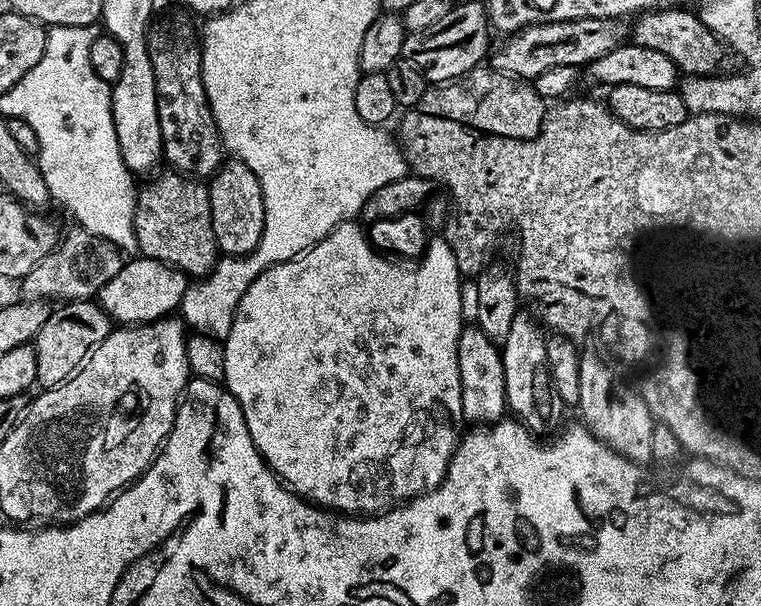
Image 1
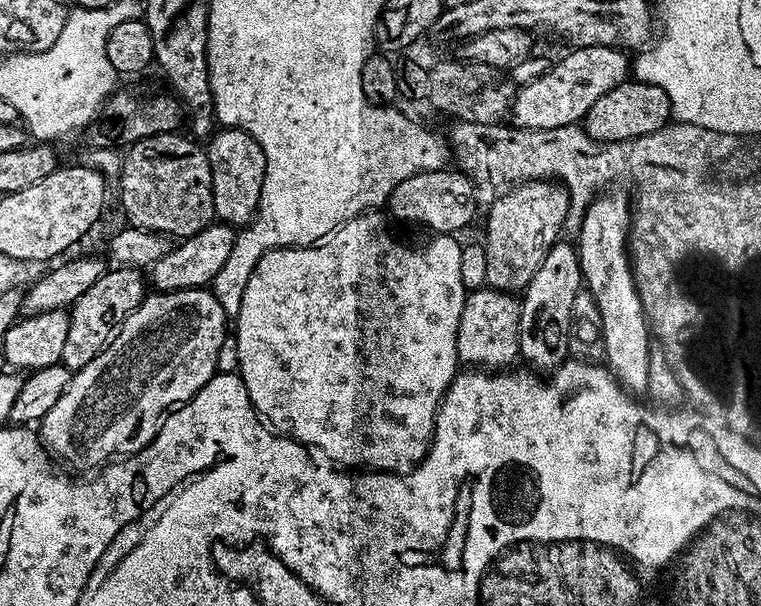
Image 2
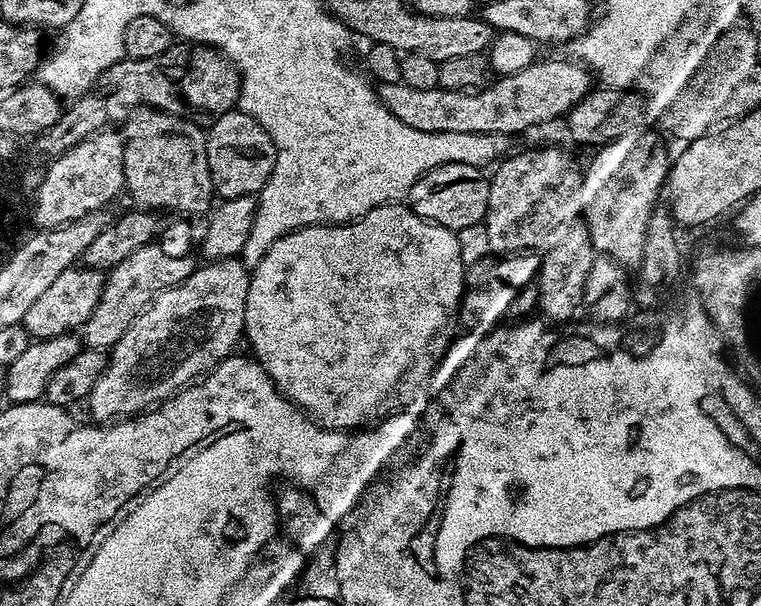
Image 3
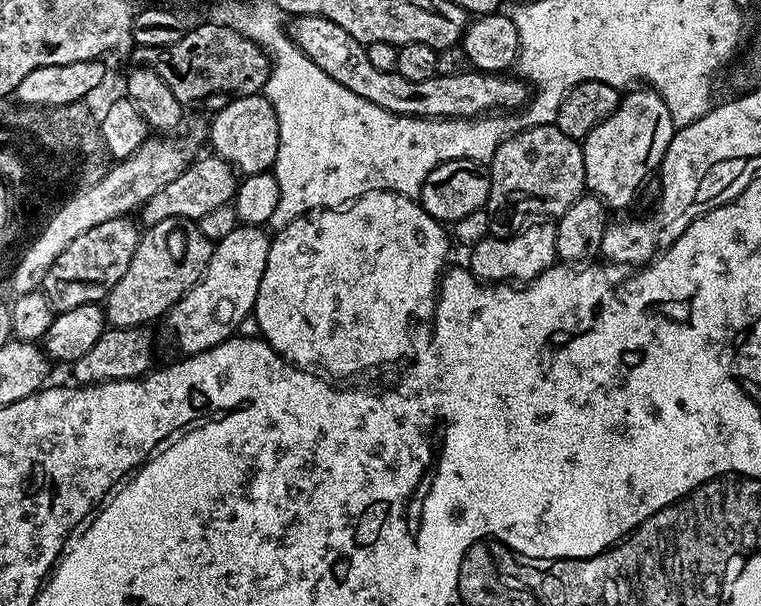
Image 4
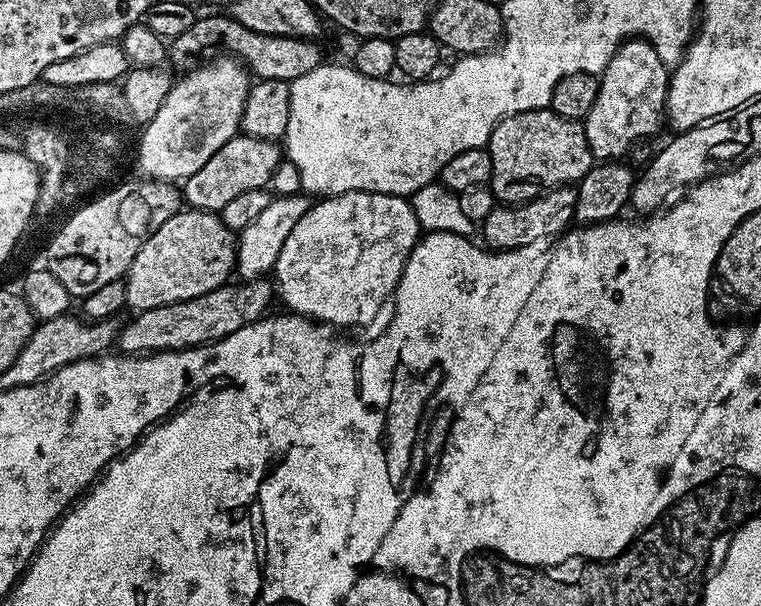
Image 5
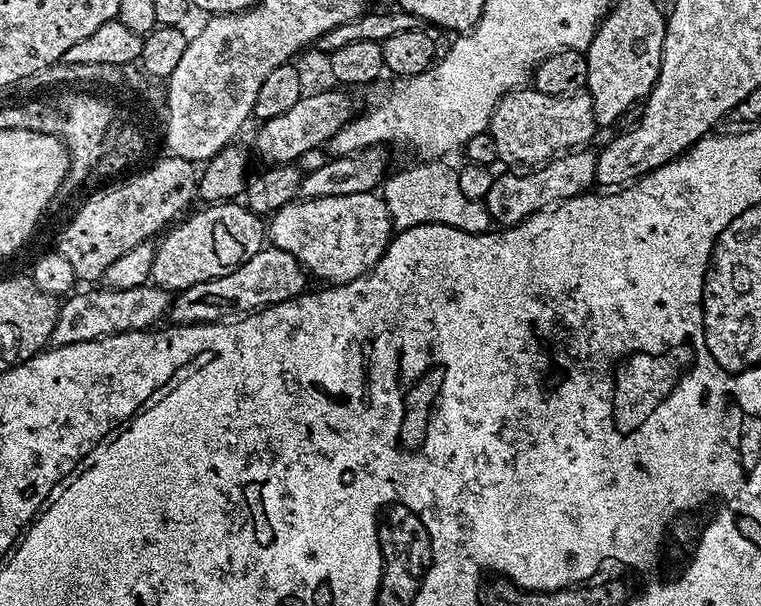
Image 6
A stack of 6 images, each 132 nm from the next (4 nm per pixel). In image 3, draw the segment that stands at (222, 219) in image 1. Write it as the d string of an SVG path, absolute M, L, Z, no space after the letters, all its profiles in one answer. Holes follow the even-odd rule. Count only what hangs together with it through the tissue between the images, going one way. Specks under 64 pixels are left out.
M233 110L215 120L207 129L206 135L215 195L223 201L259 194L266 186L276 161L276 147L268 131L250 114Z

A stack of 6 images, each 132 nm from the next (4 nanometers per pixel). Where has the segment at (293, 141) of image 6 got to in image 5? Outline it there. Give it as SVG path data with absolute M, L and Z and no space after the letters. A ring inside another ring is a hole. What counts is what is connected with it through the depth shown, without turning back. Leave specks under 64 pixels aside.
M243 134L232 136L221 148L214 150L214 154L210 154L210 159L195 174L190 174L183 181L183 203L200 212L218 214L226 206L226 202L230 202L230 198L238 198L238 194L246 194L246 190L264 188L281 161L282 148L277 141Z

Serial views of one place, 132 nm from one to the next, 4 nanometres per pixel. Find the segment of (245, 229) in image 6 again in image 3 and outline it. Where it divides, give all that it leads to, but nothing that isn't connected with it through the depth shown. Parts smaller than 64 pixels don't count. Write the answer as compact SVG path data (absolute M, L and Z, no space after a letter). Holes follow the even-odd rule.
M153 242L142 246L142 250L134 250L130 258L122 258L118 266L114 266L104 277L104 289L98 298L98 306L94 306L94 314L86 318L82 329L82 340L87 347L110 350L130 330L130 322L142 314L148 303L154 299L163 288L180 284L198 267L195 255L174 256L167 247L158 246Z

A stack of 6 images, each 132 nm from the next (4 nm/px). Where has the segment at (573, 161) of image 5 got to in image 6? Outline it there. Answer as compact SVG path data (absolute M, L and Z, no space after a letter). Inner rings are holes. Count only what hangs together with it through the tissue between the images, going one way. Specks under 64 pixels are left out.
M525 86L508 92L494 106L487 131L494 138L497 157L508 166L539 166L563 153L591 145L588 143L598 131L598 125L592 97L587 91L578 91L573 96L551 96L542 94L535 86Z

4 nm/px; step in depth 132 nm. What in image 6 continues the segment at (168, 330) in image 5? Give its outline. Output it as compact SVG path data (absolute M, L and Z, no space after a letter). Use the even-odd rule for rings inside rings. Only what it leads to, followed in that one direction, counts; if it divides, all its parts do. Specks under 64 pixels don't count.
M265 246L258 254L254 254L254 258L250 258L250 262L242 262L238 270L210 282L198 282L175 293L170 300L170 320L173 325L224 322L237 314L251 314L272 304L295 300L309 287L308 280L309 273L304 271L294 254L286 254L286 250L281 248Z

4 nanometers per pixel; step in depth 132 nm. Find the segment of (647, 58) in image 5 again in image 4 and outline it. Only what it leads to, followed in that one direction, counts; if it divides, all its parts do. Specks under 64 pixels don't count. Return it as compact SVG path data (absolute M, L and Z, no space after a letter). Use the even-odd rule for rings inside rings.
M636 86L625 91L618 110L614 110L606 122L594 126L582 142L585 189L600 197L609 209L630 207L636 191L647 182L648 175L659 169L676 129L670 110L666 110L666 102L662 102L650 86Z

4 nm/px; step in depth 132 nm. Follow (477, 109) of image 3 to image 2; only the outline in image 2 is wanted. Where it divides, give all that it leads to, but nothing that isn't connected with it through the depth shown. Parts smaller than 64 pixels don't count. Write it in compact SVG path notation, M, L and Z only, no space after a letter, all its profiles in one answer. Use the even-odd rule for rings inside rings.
M610 46L572 48L569 56L553 63L542 78L521 84L512 100L510 120L517 128L554 130L571 124L579 125L590 106L614 86L623 84L630 76L630 56L627 51Z

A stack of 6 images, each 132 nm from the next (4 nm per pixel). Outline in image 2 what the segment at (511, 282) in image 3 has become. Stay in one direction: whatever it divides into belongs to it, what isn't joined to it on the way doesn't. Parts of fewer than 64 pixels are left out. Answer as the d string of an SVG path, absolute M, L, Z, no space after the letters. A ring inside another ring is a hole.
M496 288L474 289L464 297L462 318L458 322L456 339L456 359L461 365L476 370L504 370L520 356L520 300L513 293L500 292Z

